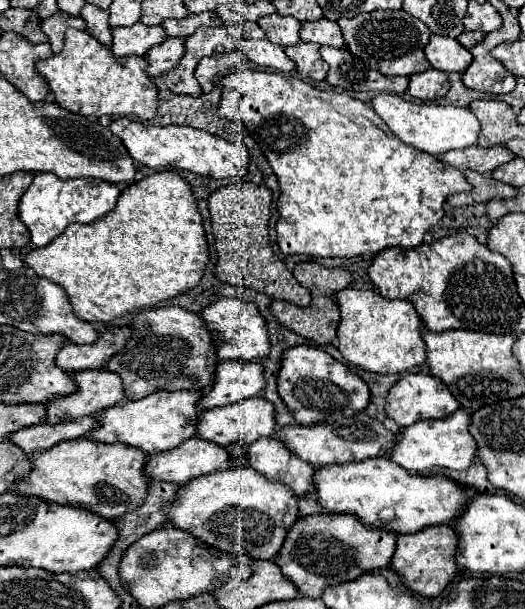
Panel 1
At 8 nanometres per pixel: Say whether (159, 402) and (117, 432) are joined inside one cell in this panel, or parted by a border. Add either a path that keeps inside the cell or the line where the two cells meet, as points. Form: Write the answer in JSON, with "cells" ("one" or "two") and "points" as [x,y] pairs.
{"cells":"one","points":[[142,416]]}

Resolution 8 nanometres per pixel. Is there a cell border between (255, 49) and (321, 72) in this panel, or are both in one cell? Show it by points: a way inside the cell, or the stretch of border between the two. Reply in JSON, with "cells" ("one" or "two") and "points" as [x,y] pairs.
{"cells":"two","points":[[284,47],[285,52],[288,54],[288,57],[291,60],[293,60],[293,62],[295,62],[296,64],[295,74]]}

